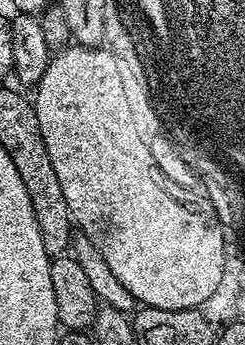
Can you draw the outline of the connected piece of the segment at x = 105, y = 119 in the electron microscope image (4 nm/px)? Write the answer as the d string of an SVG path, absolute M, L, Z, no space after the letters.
M67 48L50 60L47 71L36 82L33 110L39 119L43 143L47 143L47 155L51 155L51 167L59 175L69 216L106 259L112 274L142 306L167 311L197 309L212 298L216 289L157 289L157 253L153 249L165 249L165 245L153 241L153 169L163 169L163 165L141 134L144 117L155 113L155 101L148 80L141 75L142 70L143 67L137 69L137 77L133 77L134 69L126 60L106 49Z

